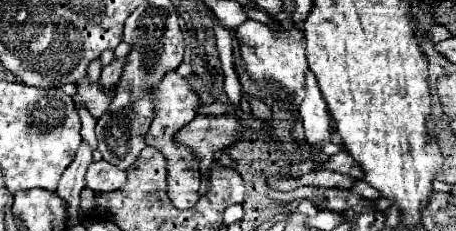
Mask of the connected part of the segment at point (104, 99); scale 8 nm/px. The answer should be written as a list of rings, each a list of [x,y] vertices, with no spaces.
[[[87,77],[79,81],[77,101],[81,101],[81,103],[91,111],[91,115],[93,115],[95,119],[99,119],[99,117],[107,111],[109,103],[111,103],[111,95],[113,95],[113,91],[111,91],[109,95],[107,95],[107,93],[101,93],[99,83],[89,83]]]

